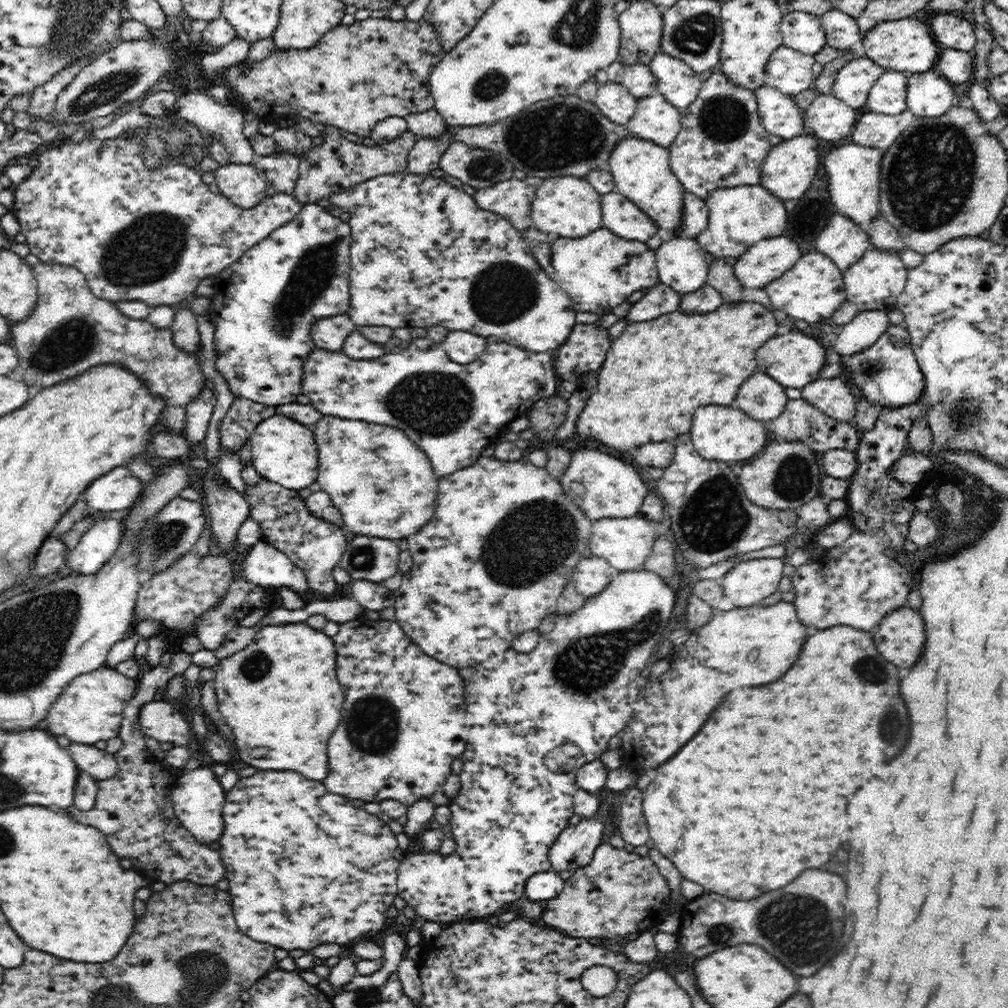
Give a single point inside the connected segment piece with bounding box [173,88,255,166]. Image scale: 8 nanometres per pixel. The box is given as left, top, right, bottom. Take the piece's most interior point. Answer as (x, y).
(224, 122)

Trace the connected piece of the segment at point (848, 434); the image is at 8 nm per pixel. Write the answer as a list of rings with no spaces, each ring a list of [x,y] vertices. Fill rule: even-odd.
[[[789,399],[786,403],[783,414],[772,420],[770,423],[770,430],[776,436],[782,436],[786,440],[799,440],[807,444],[812,450],[823,452],[844,448],[855,451],[860,437],[860,430],[855,424],[840,423],[835,421],[831,416],[824,415],[813,404],[810,404],[804,399]]]

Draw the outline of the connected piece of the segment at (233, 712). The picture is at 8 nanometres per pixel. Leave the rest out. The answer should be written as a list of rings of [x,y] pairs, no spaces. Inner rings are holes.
[[[300,622],[295,624],[278,624],[278,625],[269,625],[263,628],[260,628],[257,630],[256,635],[254,636],[253,642],[244,648],[241,652],[236,652],[234,656],[230,656],[229,658],[226,658],[222,661],[220,661],[218,670],[215,671],[216,678],[214,678],[212,685],[216,690],[216,697],[217,697],[217,706],[220,714],[222,715],[222,719],[225,722],[225,724],[228,724],[230,728],[232,728],[232,734],[234,734],[234,738],[236,738],[236,744],[238,744],[238,750],[240,750],[240,760],[235,761],[242,761],[246,765],[254,766],[254,768],[258,768],[260,771],[268,771],[268,770],[278,770],[278,771],[294,771],[299,772],[302,776],[305,776],[306,778],[309,778],[310,780],[317,780],[321,781],[325,776],[328,776],[328,756],[326,756],[326,744],[328,744],[328,738],[332,736],[332,732],[336,730],[336,724],[340,722],[340,716],[342,716],[342,702],[344,702],[344,692],[342,692],[342,688],[340,688],[340,684],[338,684],[338,680],[336,680],[336,663],[337,663],[337,656],[336,656],[336,648],[333,642],[333,638],[330,638],[330,636],[327,636],[322,631],[318,631],[317,629],[314,629],[306,622]],[[256,748],[268,748],[268,752],[266,752],[266,756],[258,756],[256,758]]]

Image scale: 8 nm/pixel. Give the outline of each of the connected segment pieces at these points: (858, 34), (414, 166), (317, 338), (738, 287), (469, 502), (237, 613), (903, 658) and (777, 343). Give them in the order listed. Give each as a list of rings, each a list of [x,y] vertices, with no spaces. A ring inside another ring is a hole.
[[[832,9],[821,16],[822,28],[826,42],[832,48],[844,51],[858,40],[864,38],[864,33],[858,26],[857,19],[845,12]]]
[[[445,131],[440,140],[420,138],[408,154],[407,172],[415,176],[430,176],[432,172],[440,168],[440,159],[451,144],[451,134],[448,131]]]
[[[344,313],[314,320],[310,332],[316,347],[330,351],[340,351],[346,336],[352,330],[357,329],[358,326],[352,322],[348,314]]]
[[[716,256],[708,266],[707,284],[716,288],[724,297],[725,302],[742,301],[743,285],[734,273],[734,267]]]
[[[494,456],[480,457],[474,464],[472,464],[472,466],[460,469],[459,471],[453,472],[452,474],[439,479],[437,505],[434,516],[428,521],[428,524],[425,524],[418,532],[416,532],[416,534],[408,536],[408,551],[412,557],[412,566],[410,570],[403,575],[400,587],[393,592],[393,607],[396,614],[396,621],[399,623],[402,631],[413,640],[413,644],[416,644],[421,649],[421,652],[424,652],[424,654],[430,656],[432,659],[448,664],[448,666],[451,666],[452,668],[460,670],[461,668],[475,667],[477,664],[483,663],[485,660],[492,660],[494,656],[502,656],[502,660],[504,660],[504,658],[508,660],[508,656],[504,656],[504,652],[508,652],[508,650],[513,649],[512,642],[514,642],[514,639],[518,638],[518,636],[524,632],[537,629],[546,616],[556,612],[562,591],[569,583],[572,572],[574,572],[578,563],[583,559],[582,552],[585,548],[589,547],[588,540],[591,537],[592,522],[593,520],[589,519],[586,516],[586,513],[578,505],[576,505],[570,497],[566,496],[558,478],[552,476],[545,468],[537,467],[530,461],[525,460],[525,458],[516,461],[504,461],[498,460]]]
[[[232,581],[220,604],[207,610],[197,622],[195,636],[202,647],[210,651],[218,649],[232,628],[264,604],[264,592],[263,586],[250,581]]]
[[[902,607],[888,613],[872,633],[877,651],[898,668],[910,670],[923,654],[928,640],[926,624],[918,610]]]
[[[798,332],[776,336],[776,338],[768,340],[756,352],[758,368],[762,372],[766,372],[768,376],[772,376],[776,382],[779,382],[785,388],[804,388],[807,384],[818,379],[822,366],[826,365],[824,356],[826,356],[826,352],[818,344],[818,340],[814,340],[806,334],[798,334]]]

